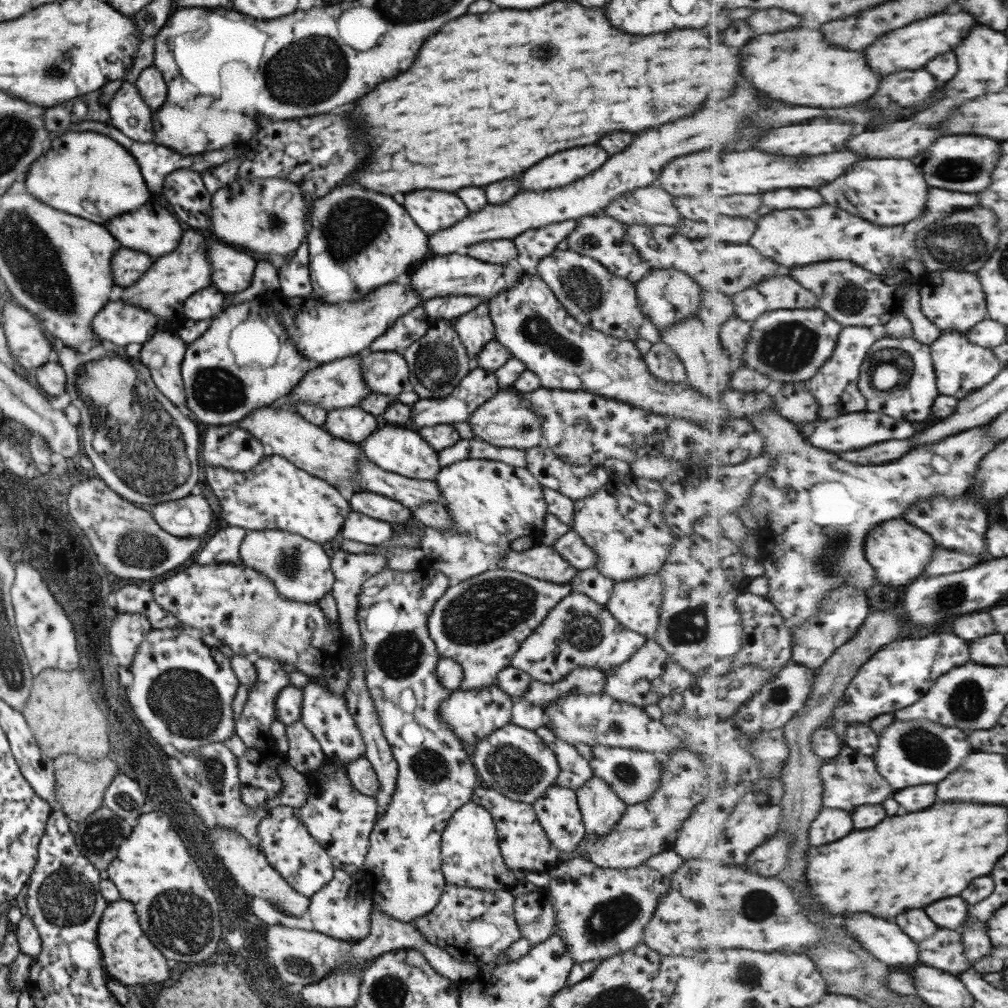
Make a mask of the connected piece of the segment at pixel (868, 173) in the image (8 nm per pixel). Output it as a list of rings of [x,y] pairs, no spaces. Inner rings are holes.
[[[896,158],[860,162],[860,166],[854,166],[854,170],[850,170],[850,174],[838,178],[830,186],[824,186],[822,194],[826,194],[828,204],[840,204],[852,214],[862,214],[862,218],[878,222],[878,226],[910,224],[926,214],[930,202],[930,186],[926,182],[924,170],[912,160]]]

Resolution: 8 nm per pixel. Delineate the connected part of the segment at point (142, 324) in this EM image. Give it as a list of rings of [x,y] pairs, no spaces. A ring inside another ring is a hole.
[[[109,301],[94,318],[92,331],[99,342],[109,340],[118,346],[143,345],[156,333],[168,332],[168,322],[140,306]]]

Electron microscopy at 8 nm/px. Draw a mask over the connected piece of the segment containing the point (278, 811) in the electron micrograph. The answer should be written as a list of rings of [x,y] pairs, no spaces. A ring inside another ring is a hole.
[[[280,805],[272,808],[258,824],[258,835],[267,862],[296,892],[310,898],[330,882],[335,870],[332,858],[300,822],[296,810],[291,806]]]

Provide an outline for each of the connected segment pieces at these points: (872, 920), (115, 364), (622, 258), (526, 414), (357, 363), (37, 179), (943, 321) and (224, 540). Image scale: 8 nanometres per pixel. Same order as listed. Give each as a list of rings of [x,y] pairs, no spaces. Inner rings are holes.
[[[872,914],[850,916],[848,932],[864,947],[895,969],[908,969],[921,963],[922,951],[898,924]]]
[[[101,344],[94,345],[86,354],[78,352],[78,350],[74,350],[74,348],[68,348],[68,346],[55,349],[52,345],[52,350],[54,352],[53,359],[62,365],[62,368],[66,373],[66,391],[70,394],[72,405],[76,406],[80,412],[79,433],[82,434],[84,454],[93,462],[94,472],[96,472],[96,475],[98,475],[106,483],[106,485],[108,485],[108,487],[116,492],[116,494],[119,494],[122,498],[125,498],[131,503],[134,502],[134,504],[142,504],[142,506],[148,506],[148,504],[152,506],[164,500],[180,500],[186,495],[190,495],[192,488],[194,488],[198,482],[198,476],[200,476],[200,462],[198,462],[200,434],[198,433],[196,421],[192,418],[192,416],[183,416],[177,406],[174,406],[173,402],[170,402],[164,394],[158,391],[156,384],[154,384],[154,381],[152,380],[148,366],[144,366],[139,359],[130,361],[118,354],[108,354]]]
[[[596,212],[596,214],[590,216],[580,216],[578,218],[578,226],[567,237],[568,249],[577,254],[593,258],[614,276],[624,278],[632,285],[636,285],[652,269],[638,255],[638,252],[633,248],[629,240],[625,238],[625,232],[625,223],[610,218],[604,212]]]
[[[499,390],[482,406],[474,411],[468,420],[474,436],[488,444],[502,448],[532,448],[542,444],[542,417],[536,413],[530,401],[516,391]]]
[[[362,353],[317,366],[316,369],[310,370],[305,378],[302,378],[298,386],[291,390],[287,397],[279,403],[279,406],[294,410],[298,403],[310,403],[326,409],[326,412],[346,407],[358,407],[364,398],[374,393],[364,381],[361,362]]]
[[[66,132],[54,138],[29,166],[25,178],[26,190],[36,200],[98,224],[138,210],[152,196],[136,158],[116,140],[98,132]]]
[[[948,268],[931,272],[921,287],[923,312],[945,332],[969,333],[975,326],[990,319],[989,299],[978,273]]]
[[[228,528],[212,536],[204,548],[198,549],[194,556],[195,562],[200,566],[208,564],[243,564],[240,560],[239,548],[245,537],[246,530],[239,528]]]

